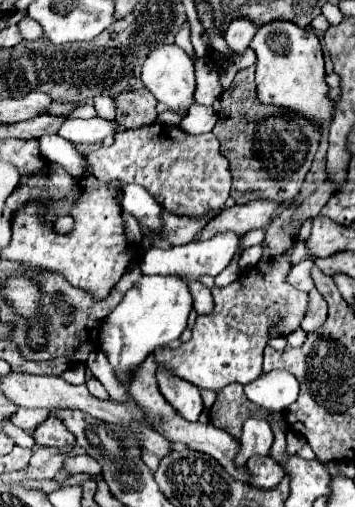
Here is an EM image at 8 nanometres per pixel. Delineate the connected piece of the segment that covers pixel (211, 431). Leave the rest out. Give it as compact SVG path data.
M151 356L151 358L147 358L147 362L143 362L143 366L139 366L139 370L135 370L135 374L131 374L131 382L127 384L127 390L129 390L131 398L133 398L135 404L147 414L147 420L151 422L151 426L153 426L159 434L163 434L167 440L171 440L171 442L183 442L189 450L197 450L197 452L203 452L203 454L213 456L215 460L219 460L221 466L225 466L225 470L227 470L231 476L235 476L237 480L243 480L243 482L249 482L247 468L237 468L237 466L233 464L233 458L235 458L237 448L239 448L239 442L237 442L231 434L215 428L211 422L209 422L209 424L201 424L201 422L187 422L187 420L183 420L183 418L167 404L167 400L159 394L157 380L155 380L155 372L157 372L157 364L155 358Z

